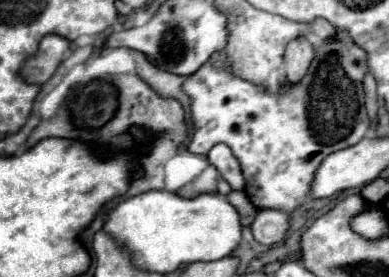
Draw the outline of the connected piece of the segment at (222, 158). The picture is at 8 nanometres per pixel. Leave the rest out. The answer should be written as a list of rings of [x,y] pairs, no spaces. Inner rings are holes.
[[[225,144],[213,146],[213,150],[207,154],[207,158],[209,158],[209,164],[213,164],[219,170],[219,174],[229,182],[229,186],[233,190],[243,190],[243,186],[245,186],[243,172],[229,146],[225,146]]]

